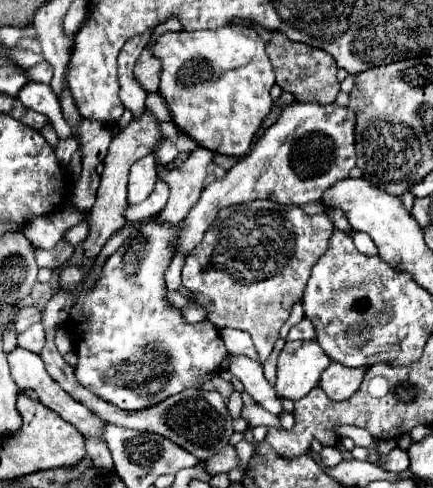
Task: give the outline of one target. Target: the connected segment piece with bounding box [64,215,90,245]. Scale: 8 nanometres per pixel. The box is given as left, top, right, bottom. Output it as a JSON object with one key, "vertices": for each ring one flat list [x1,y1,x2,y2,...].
{"vertices":[[84,215,84,219,78,225,74,225,72,229,66,231,64,239,68,243,72,243,72,245,78,245,78,243,82,243,88,237,88,231,90,231,90,221,88,221,88,215]]}

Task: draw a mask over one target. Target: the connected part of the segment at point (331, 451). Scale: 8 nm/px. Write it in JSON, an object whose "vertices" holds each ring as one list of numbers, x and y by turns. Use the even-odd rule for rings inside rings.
{"vertices":[[322,447,320,457,322,457,324,465,328,465,328,467,334,467,334,465,338,465,342,461,342,453,336,447]]}

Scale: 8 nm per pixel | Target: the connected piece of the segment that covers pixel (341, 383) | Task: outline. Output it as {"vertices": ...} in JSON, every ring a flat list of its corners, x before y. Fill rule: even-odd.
{"vertices":[[332,361,330,367,320,377,320,387,332,401,344,401,350,399,352,393,360,387,364,381,366,367,346,367,338,365,338,361]]}

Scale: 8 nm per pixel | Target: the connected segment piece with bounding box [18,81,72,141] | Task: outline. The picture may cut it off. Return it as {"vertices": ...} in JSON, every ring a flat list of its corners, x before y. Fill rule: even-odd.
{"vertices":[[26,83,26,87,22,89,22,93,18,93,18,99,28,107,34,109,42,115,48,117,48,121,52,123,56,135,60,141,66,141,72,137,72,129,70,125,64,121,62,111,60,111,60,103,56,93,50,89,50,85,42,85,42,83]]}

